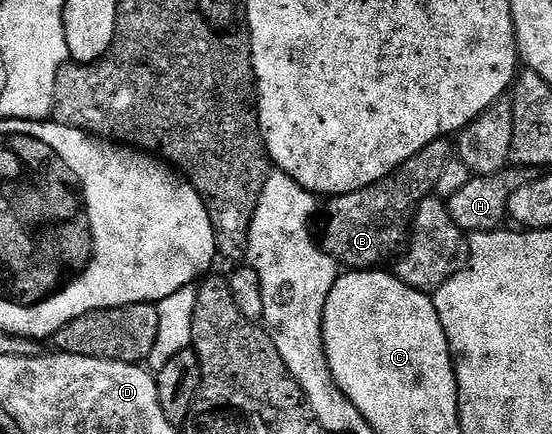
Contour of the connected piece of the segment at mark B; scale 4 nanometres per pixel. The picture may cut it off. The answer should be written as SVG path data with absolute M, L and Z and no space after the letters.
M437 139L432 141L432 145L420 149L420 153L404 161L404 165L388 173L388 177L364 189L327 198L322 239L320 235L322 250L329 253L343 268L355 271L378 269L386 265L386 262L389 264L407 242L420 201L435 194L440 181L440 169L448 165L451 157L451 140Z

